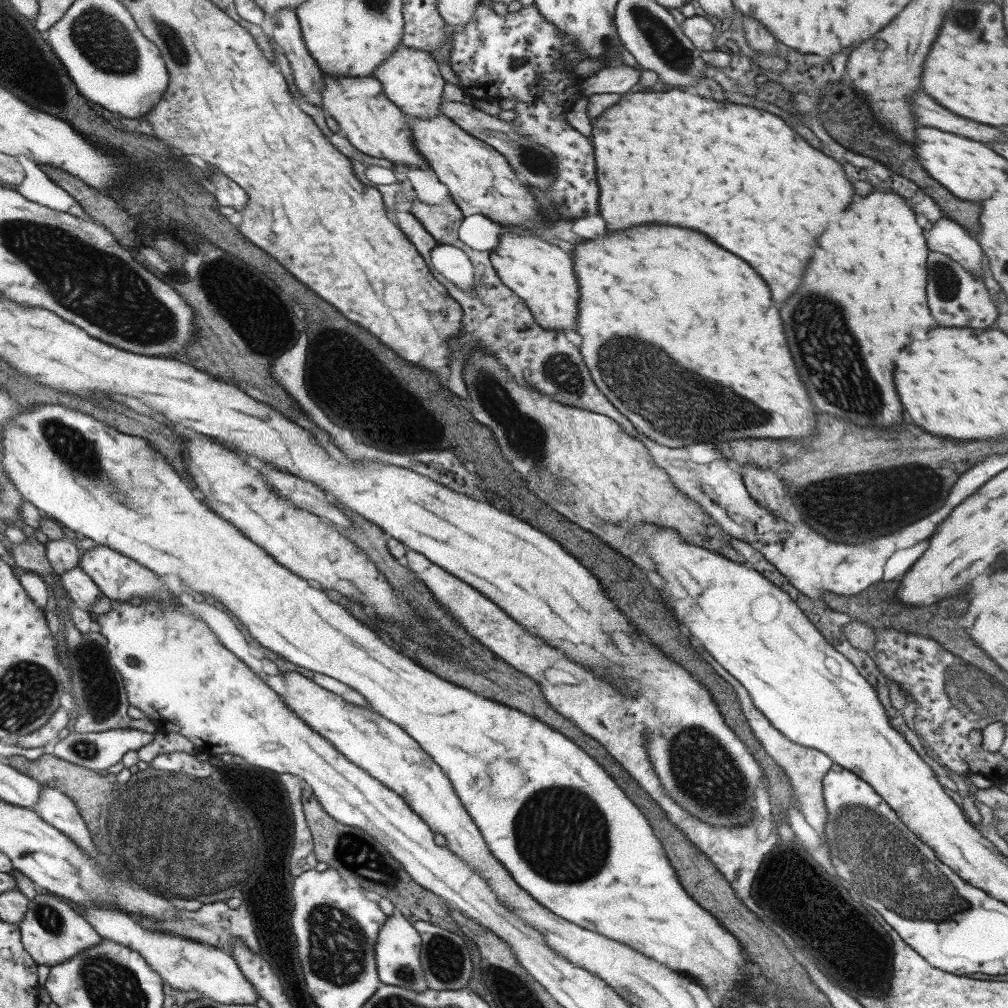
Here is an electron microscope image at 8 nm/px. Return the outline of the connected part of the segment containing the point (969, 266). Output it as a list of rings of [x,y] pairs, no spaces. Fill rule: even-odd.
[[[939,218],[923,234],[923,238],[925,238],[925,246],[929,248],[929,252],[945,254],[947,258],[961,264],[965,270],[969,270],[973,276],[977,276],[983,282],[981,262],[985,254],[977,246],[977,240],[969,236],[969,232],[963,226],[947,218]]]

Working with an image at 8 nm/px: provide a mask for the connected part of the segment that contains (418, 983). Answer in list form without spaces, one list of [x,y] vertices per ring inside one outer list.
[[[399,912],[389,916],[385,920],[385,924],[381,926],[381,930],[377,934],[377,944],[375,944],[377,976],[383,982],[383,986],[399,986],[399,988],[407,988],[413,992],[425,992],[427,980],[425,980],[423,968],[421,968],[419,954],[421,954],[421,936],[413,928],[413,924],[407,922],[407,918],[399,916]]]

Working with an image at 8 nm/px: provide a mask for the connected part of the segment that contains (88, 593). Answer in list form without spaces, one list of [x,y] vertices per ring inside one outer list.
[[[79,566],[61,574],[61,586],[65,588],[65,592],[69,594],[73,604],[83,602],[89,606],[89,610],[97,600],[101,600],[101,590]]]

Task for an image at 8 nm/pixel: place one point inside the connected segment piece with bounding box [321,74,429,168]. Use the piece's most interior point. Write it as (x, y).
(368, 119)

